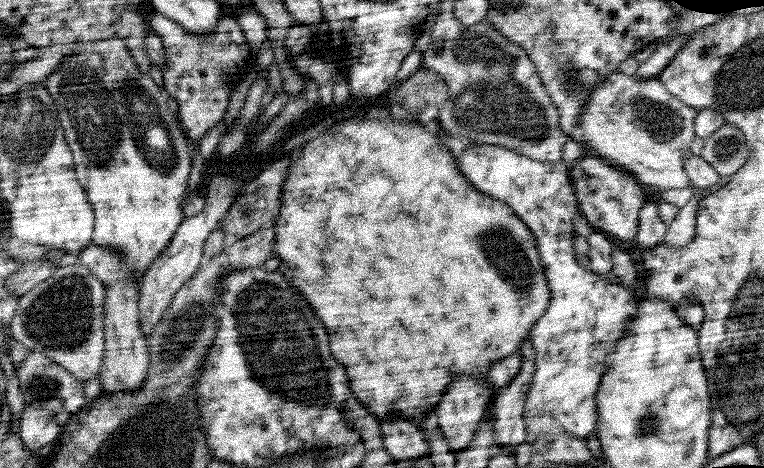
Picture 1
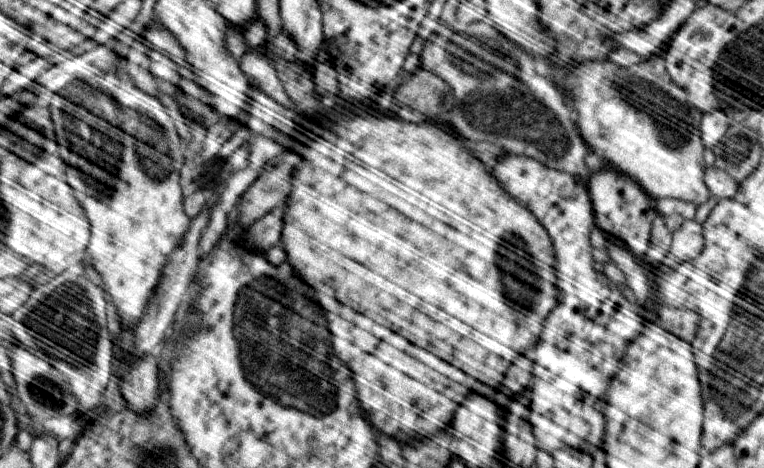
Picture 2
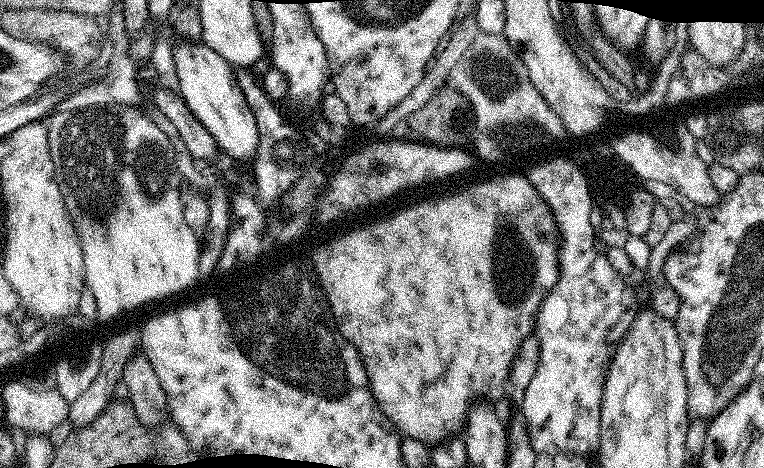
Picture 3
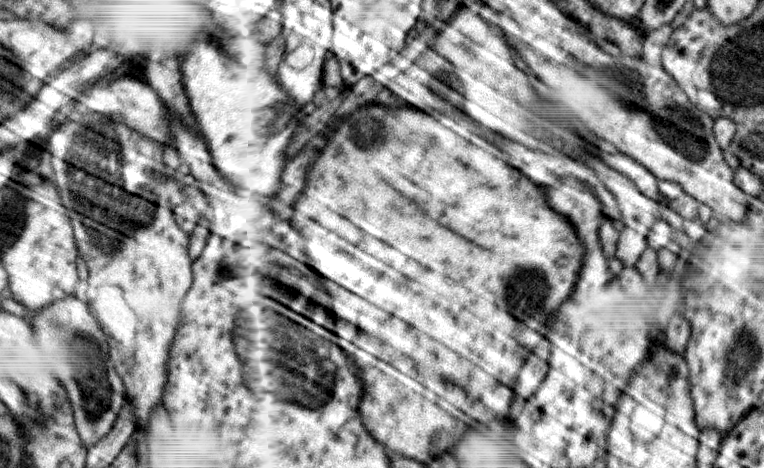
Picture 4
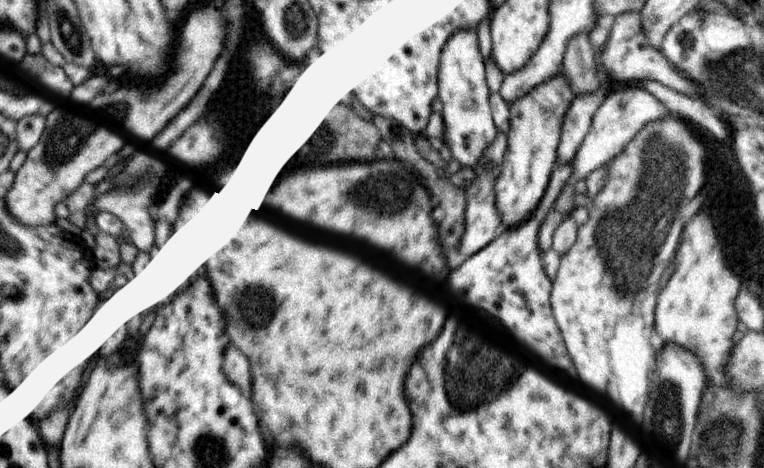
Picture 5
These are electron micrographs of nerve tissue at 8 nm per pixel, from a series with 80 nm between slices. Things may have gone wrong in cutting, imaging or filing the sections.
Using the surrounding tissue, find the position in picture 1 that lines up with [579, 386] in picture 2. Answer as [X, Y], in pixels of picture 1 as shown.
[577, 385]

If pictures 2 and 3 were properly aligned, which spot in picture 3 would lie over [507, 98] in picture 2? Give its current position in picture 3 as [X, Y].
[521, 123]

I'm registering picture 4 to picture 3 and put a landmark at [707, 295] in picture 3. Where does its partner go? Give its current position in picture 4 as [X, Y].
[718, 317]

